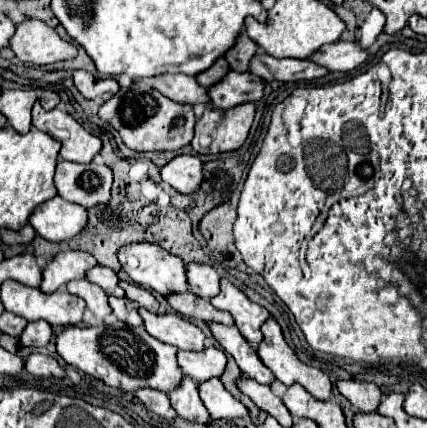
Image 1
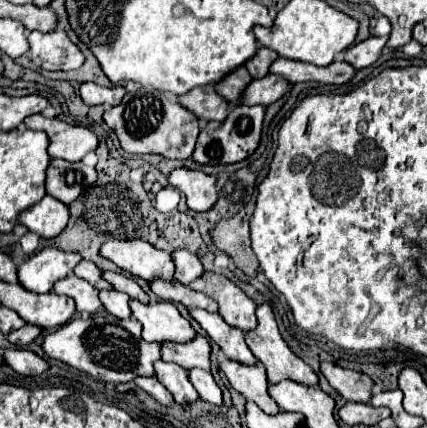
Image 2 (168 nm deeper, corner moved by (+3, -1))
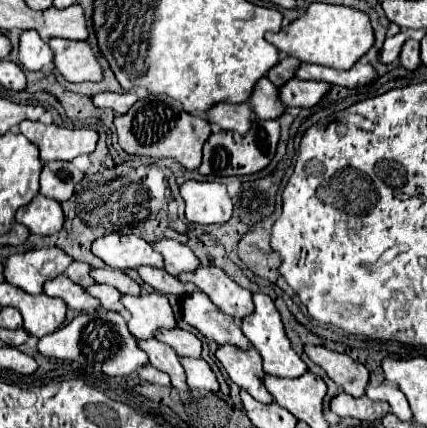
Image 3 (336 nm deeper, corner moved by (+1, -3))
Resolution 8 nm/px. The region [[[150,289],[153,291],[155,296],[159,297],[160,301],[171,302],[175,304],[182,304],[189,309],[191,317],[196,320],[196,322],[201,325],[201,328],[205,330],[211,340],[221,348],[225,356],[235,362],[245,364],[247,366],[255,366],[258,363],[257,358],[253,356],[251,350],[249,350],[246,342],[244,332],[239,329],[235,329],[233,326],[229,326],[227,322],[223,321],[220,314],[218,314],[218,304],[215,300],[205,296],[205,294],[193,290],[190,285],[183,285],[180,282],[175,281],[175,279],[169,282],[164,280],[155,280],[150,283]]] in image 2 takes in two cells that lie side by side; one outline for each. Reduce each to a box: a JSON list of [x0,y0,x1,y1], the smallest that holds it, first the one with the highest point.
[[150,279,218,313],[189,308,258,366]]

